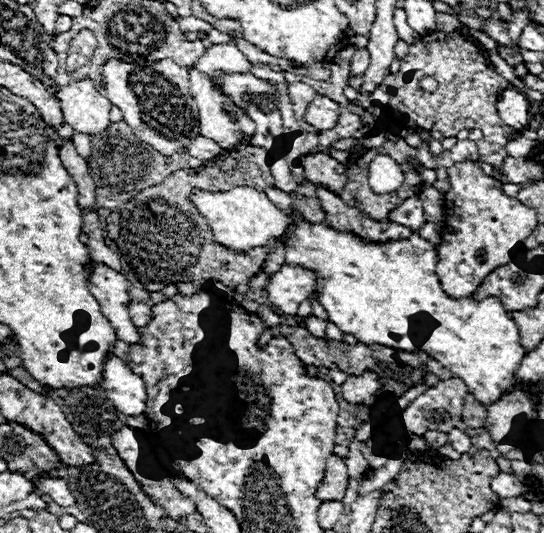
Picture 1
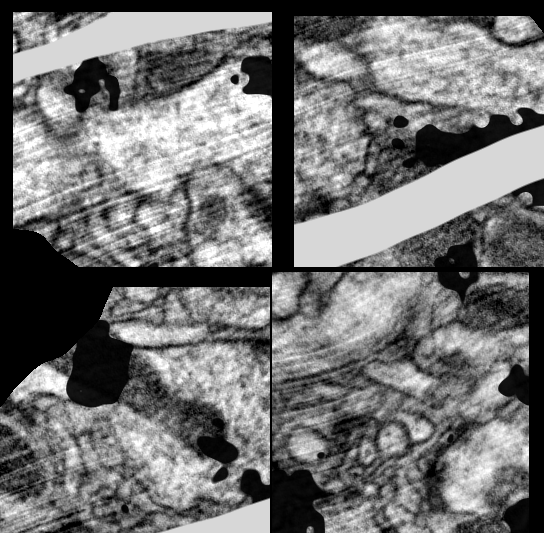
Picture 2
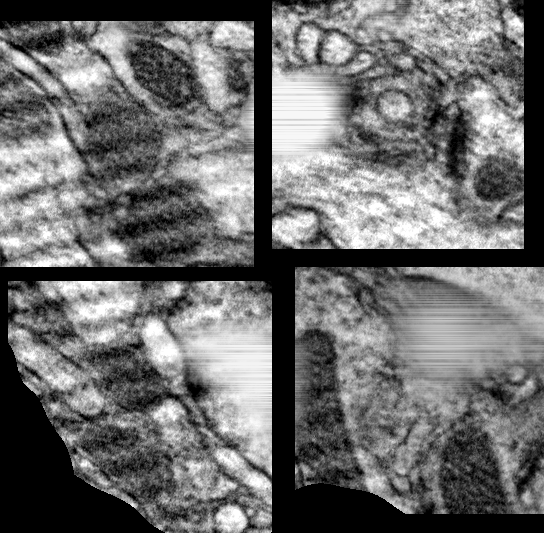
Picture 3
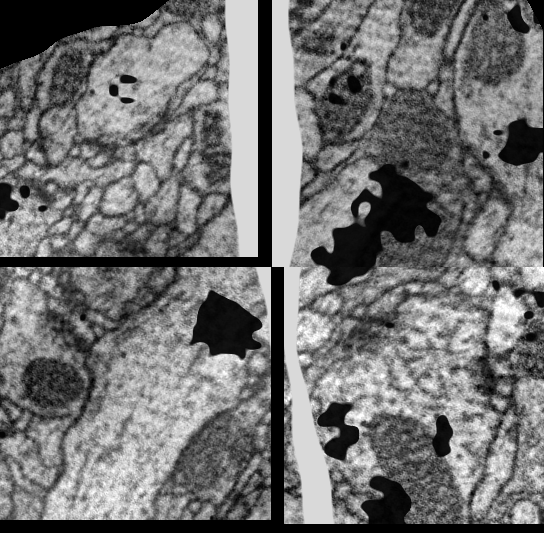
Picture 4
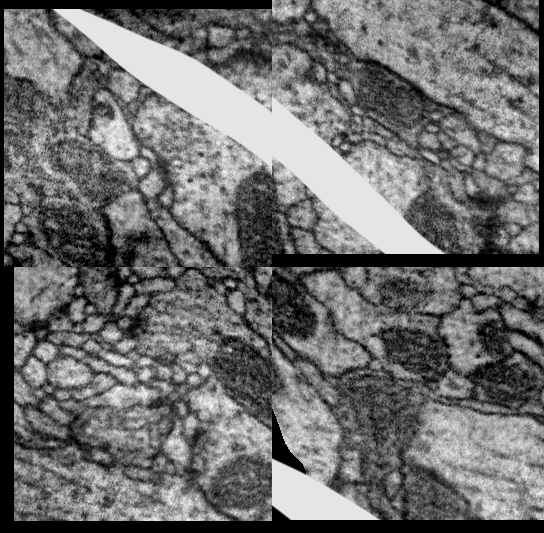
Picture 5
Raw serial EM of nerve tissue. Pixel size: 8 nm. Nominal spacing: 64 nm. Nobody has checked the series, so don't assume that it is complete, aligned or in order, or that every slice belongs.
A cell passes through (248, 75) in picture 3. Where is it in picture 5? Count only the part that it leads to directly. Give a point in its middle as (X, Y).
(476, 340)

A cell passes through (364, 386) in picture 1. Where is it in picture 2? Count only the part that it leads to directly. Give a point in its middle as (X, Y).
(163, 521)

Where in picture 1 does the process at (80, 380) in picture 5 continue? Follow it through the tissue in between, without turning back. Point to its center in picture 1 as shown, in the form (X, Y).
(323, 114)

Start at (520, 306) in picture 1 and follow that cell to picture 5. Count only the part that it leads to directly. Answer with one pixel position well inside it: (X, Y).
(527, 3)

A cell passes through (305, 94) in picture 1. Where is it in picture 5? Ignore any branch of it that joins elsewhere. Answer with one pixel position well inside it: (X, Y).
(35, 372)

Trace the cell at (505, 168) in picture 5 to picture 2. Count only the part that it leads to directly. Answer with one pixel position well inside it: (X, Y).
(59, 109)

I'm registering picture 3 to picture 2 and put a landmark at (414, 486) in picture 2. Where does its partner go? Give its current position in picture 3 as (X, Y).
(355, 3)

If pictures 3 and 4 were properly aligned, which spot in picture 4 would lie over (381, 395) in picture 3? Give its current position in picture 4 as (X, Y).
(351, 503)

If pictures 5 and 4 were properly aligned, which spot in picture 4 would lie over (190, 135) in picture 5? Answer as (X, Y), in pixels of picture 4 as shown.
(428, 353)

